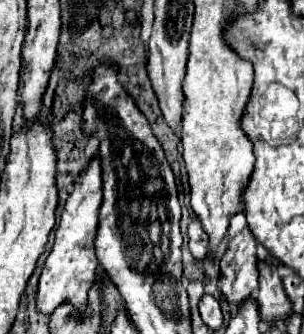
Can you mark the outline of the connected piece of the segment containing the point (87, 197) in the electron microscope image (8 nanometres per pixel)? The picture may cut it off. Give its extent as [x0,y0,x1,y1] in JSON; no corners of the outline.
[36,156,102,314]

